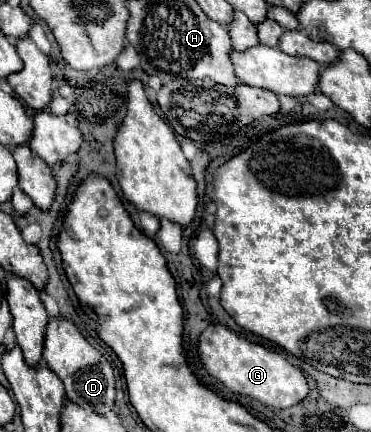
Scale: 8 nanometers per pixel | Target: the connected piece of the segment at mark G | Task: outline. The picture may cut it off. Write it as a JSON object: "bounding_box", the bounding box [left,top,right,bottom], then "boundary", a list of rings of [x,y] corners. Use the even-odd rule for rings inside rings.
{"bounding_box":[196,324,308,408],"boundary":[[[210,324],[196,340],[196,350],[202,368],[236,394],[246,394],[272,408],[290,408],[308,394],[308,384],[300,368],[292,366],[280,354],[254,344],[222,324]]]}

